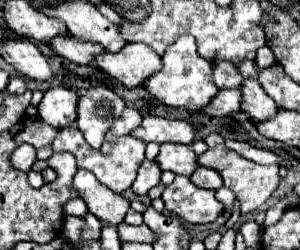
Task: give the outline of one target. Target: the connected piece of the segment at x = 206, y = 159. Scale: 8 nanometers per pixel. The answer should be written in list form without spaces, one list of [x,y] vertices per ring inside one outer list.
[[[217,146],[213,150],[203,152],[197,158],[199,166],[205,168],[213,168],[221,174],[223,184],[235,192],[237,200],[241,202],[241,216],[249,216],[253,214],[257,208],[261,208],[261,204],[265,204],[265,200],[275,192],[275,188],[279,186],[279,164],[271,164],[271,166],[263,166],[257,162],[251,162],[243,156],[239,156],[237,152],[225,148],[225,146]]]

